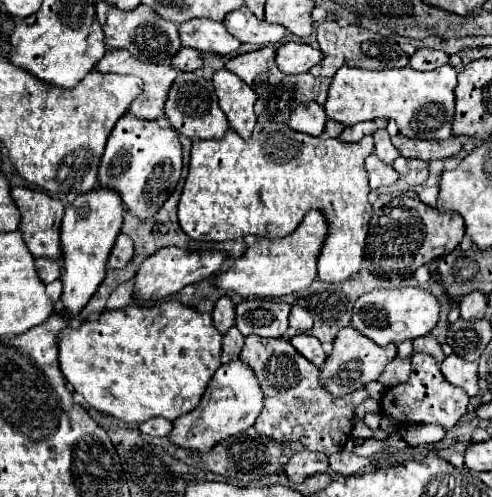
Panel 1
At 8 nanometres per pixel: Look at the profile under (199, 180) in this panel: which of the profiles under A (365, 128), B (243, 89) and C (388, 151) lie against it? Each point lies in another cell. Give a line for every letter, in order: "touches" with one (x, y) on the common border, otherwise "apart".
A: touches (354, 142)
B: touches (241, 136)
C: touches (373, 143)

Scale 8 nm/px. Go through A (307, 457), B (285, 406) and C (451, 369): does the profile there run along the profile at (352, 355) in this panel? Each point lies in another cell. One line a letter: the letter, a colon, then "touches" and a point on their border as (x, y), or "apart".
A: apart
B: touches (329, 391)
C: apart

